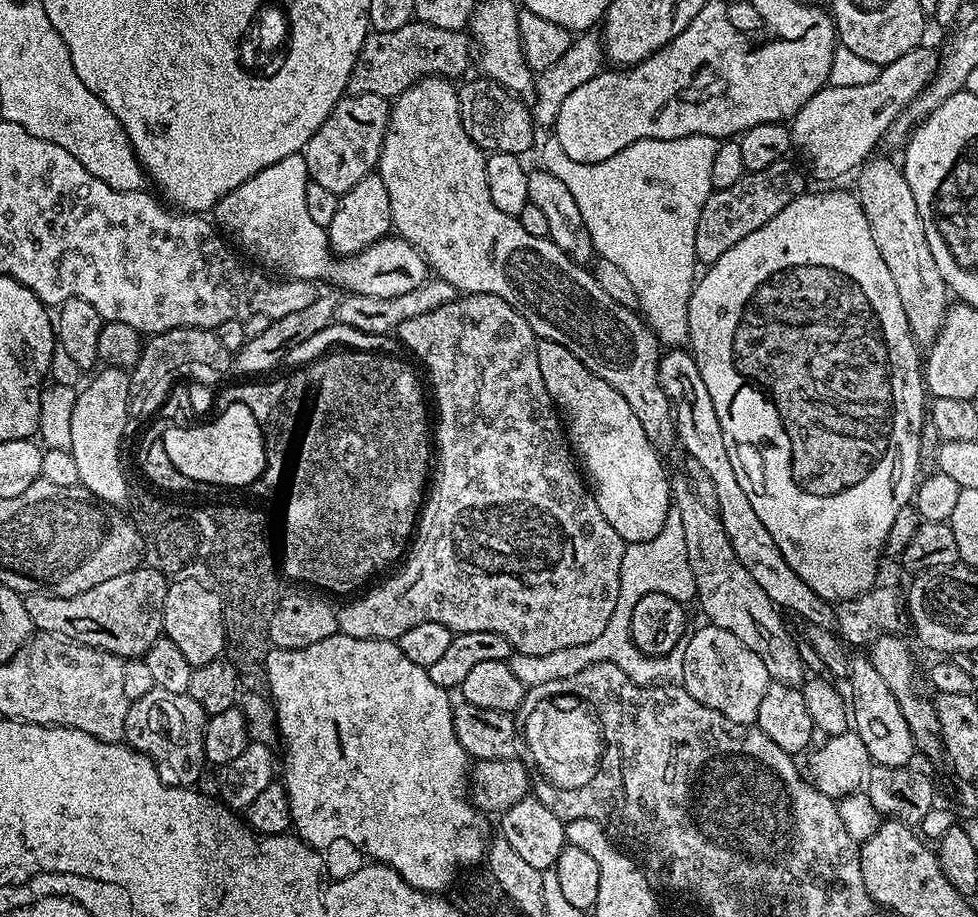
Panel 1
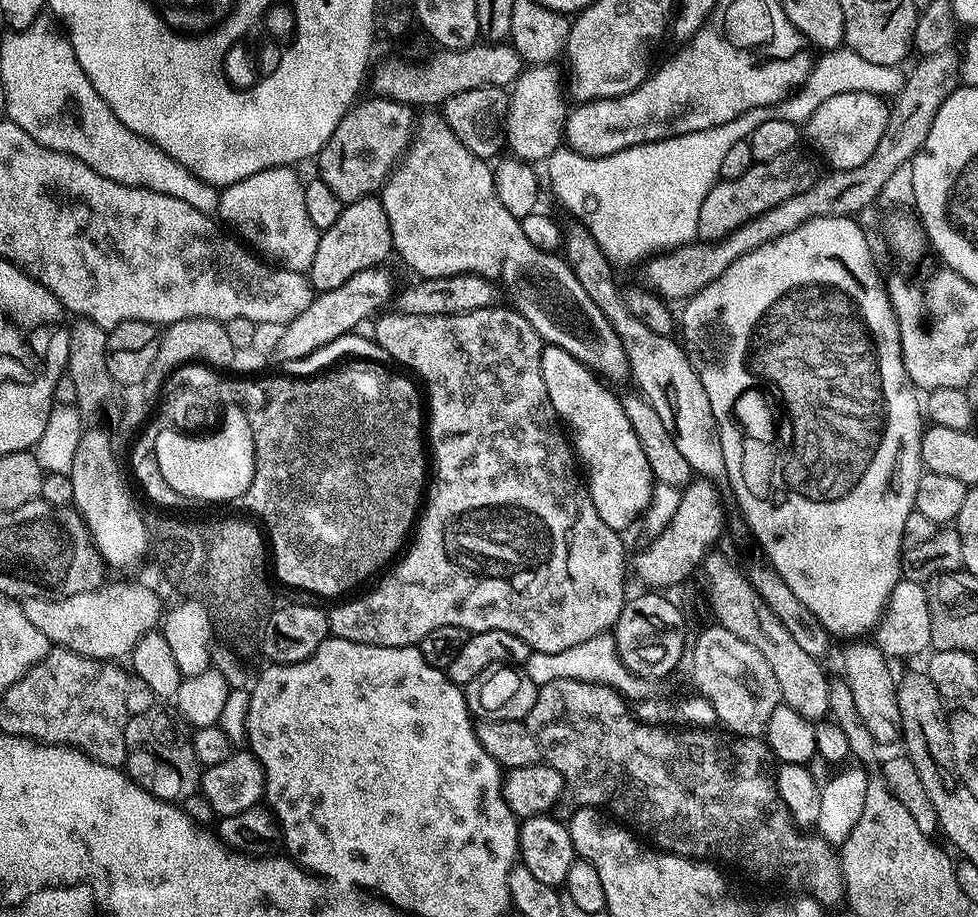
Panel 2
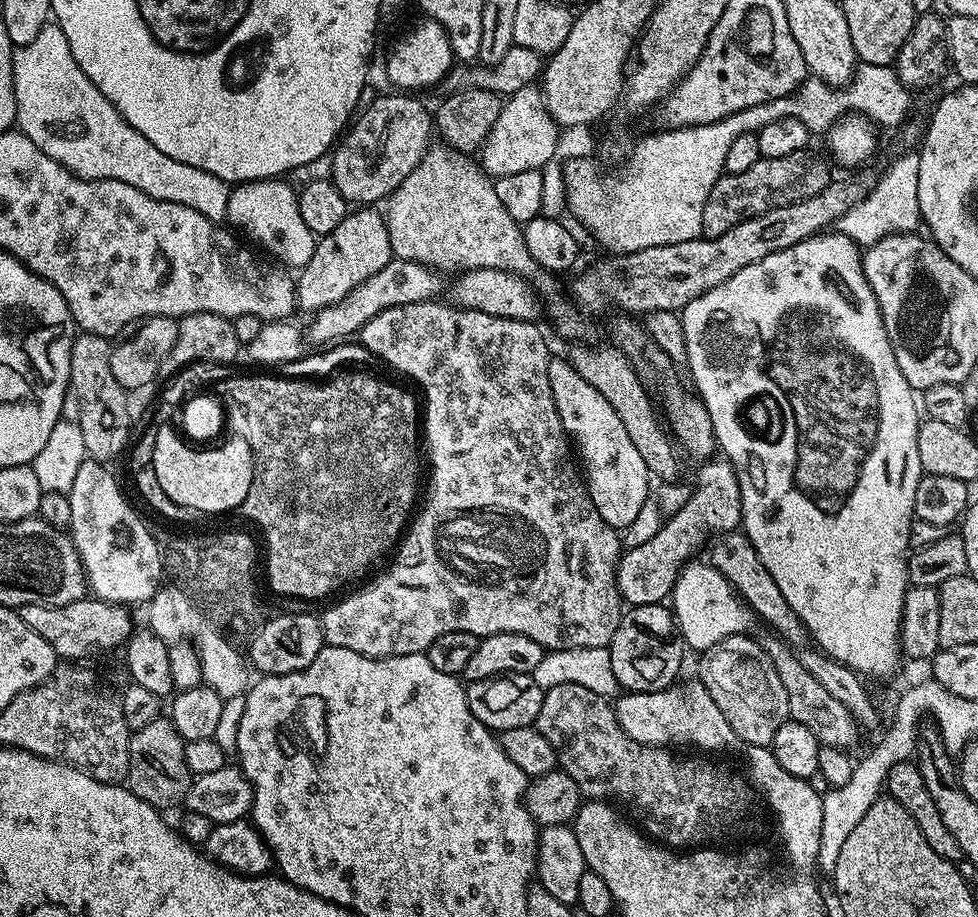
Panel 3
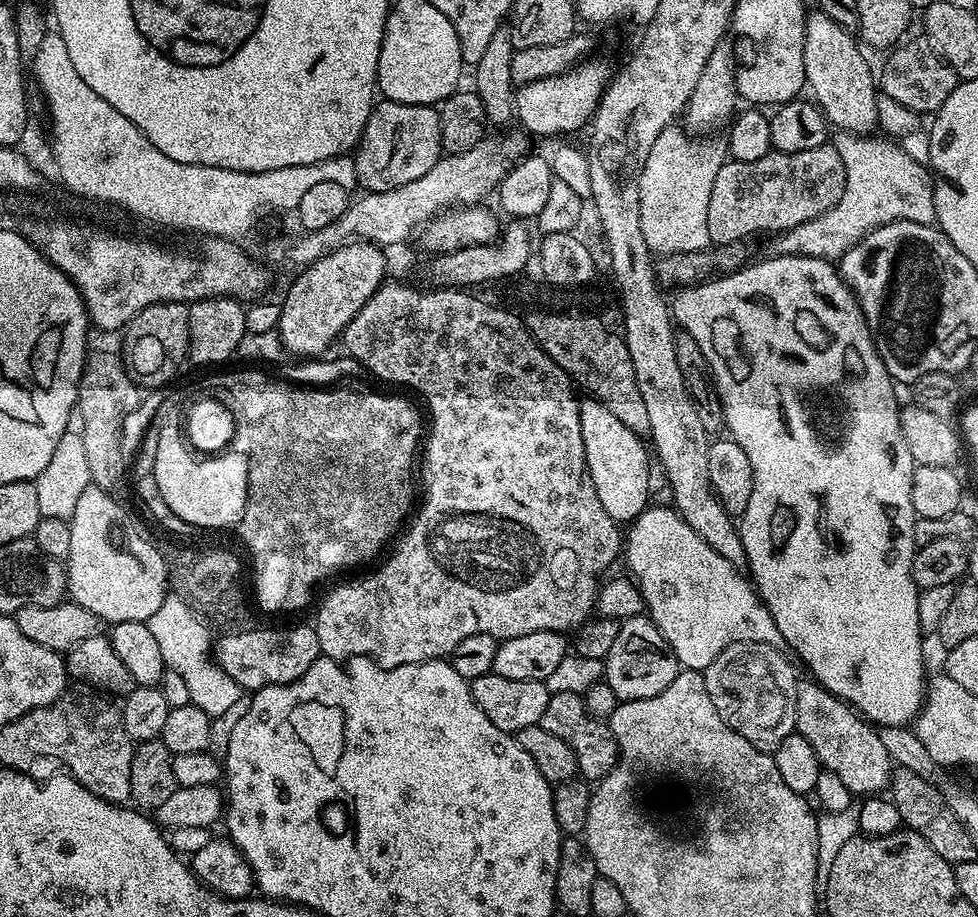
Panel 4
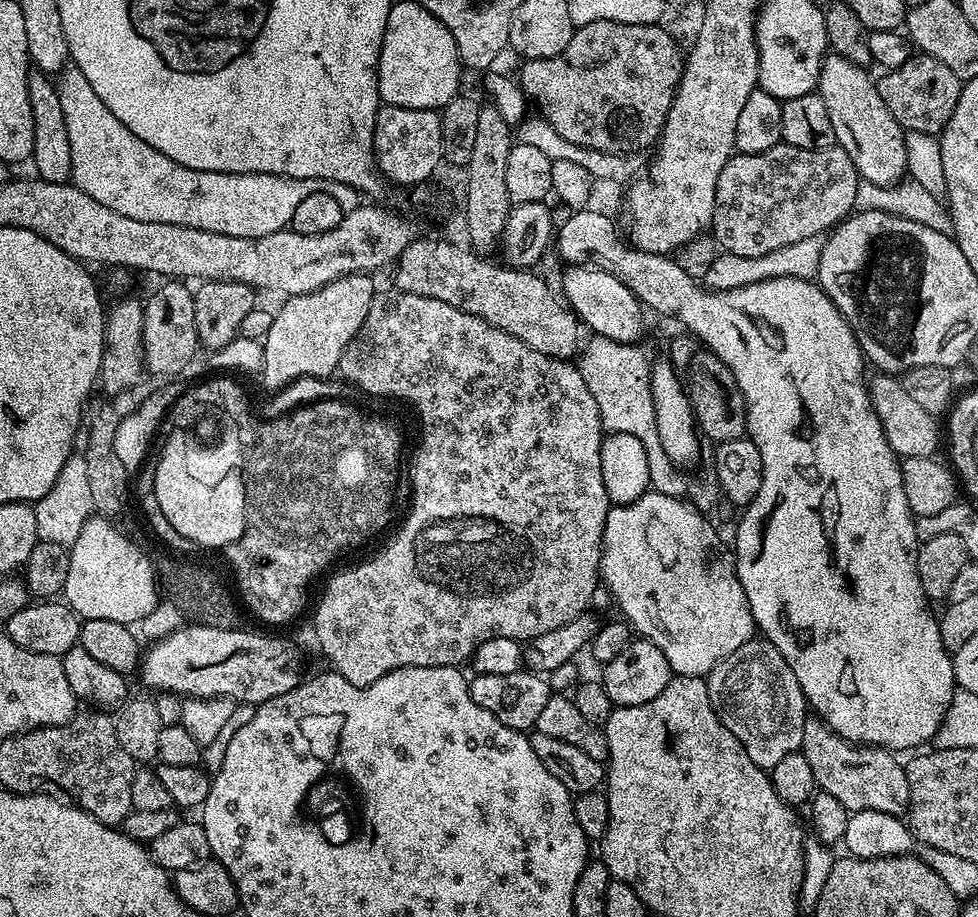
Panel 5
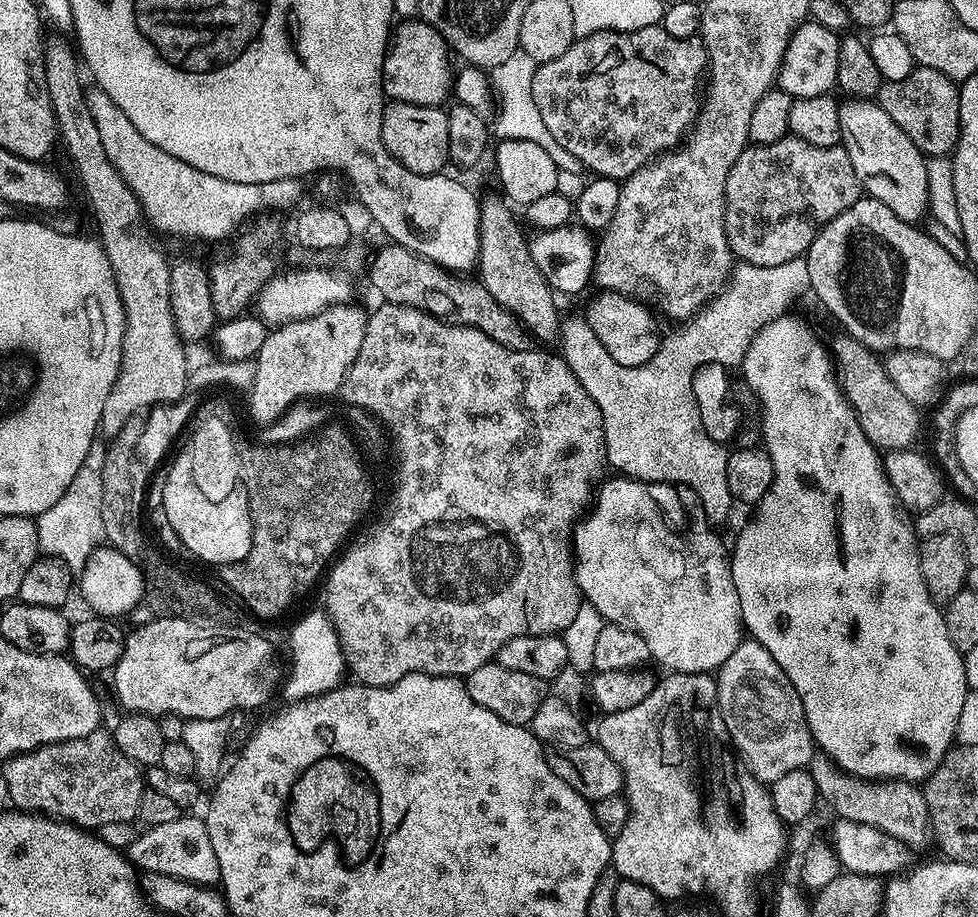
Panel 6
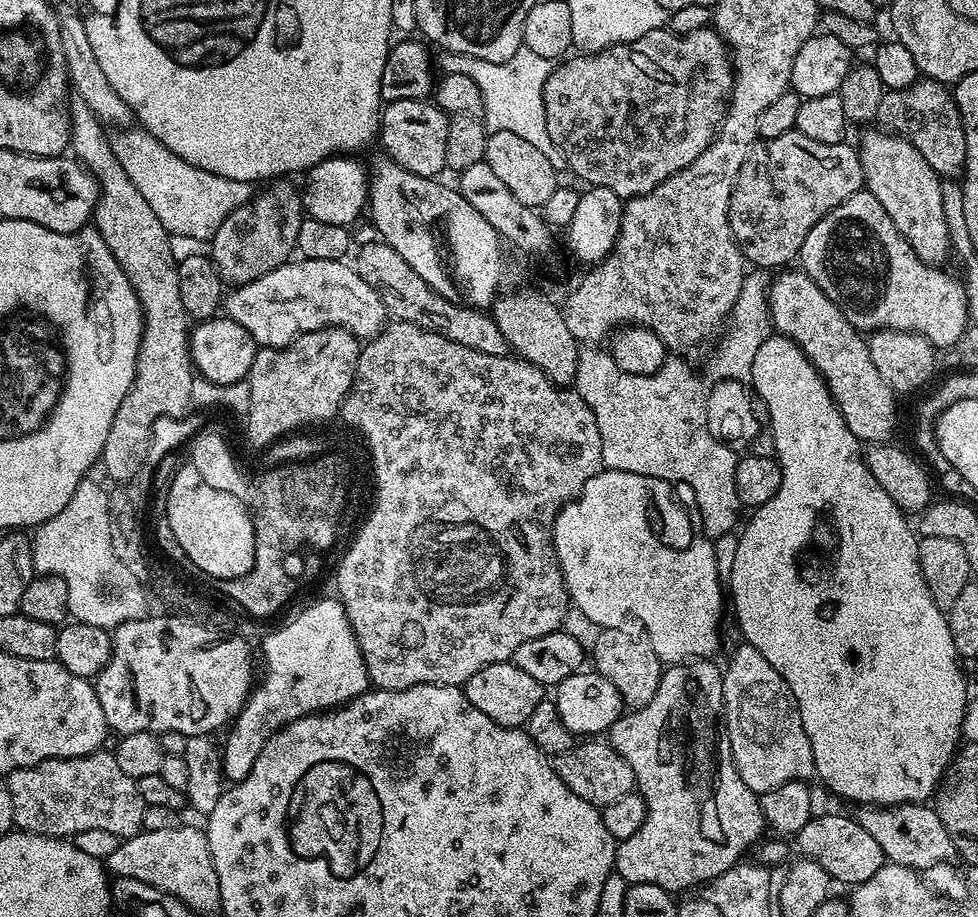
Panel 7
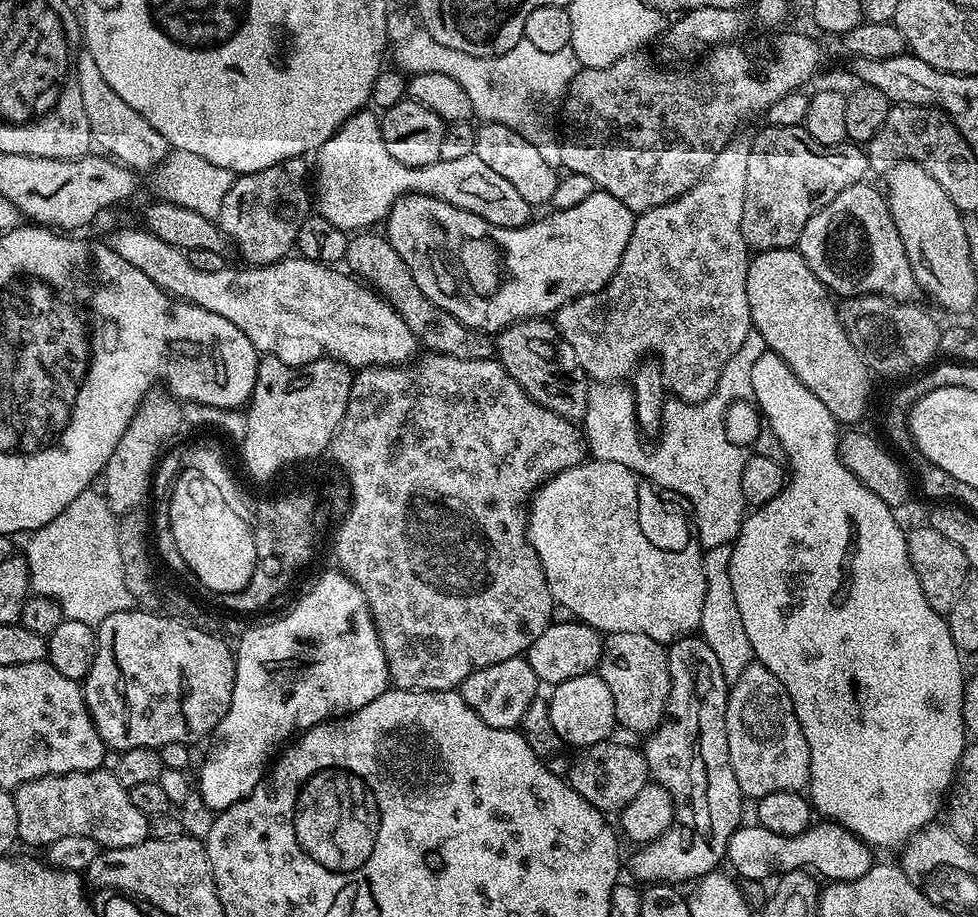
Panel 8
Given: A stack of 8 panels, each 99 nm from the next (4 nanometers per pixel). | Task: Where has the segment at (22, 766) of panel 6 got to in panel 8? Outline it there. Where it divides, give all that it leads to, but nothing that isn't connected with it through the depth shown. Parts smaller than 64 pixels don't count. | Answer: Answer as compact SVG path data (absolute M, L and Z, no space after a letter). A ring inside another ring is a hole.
M95 768L93 772L71 772L70 774L58 774L57 776L43 776L37 780L20 784L14 790L14 806L18 810L18 837L28 844L47 846L58 842L58 838L66 838L70 834L82 834L86 838L94 838L94 842L100 845L101 849L125 848L126 846L138 846L142 841L149 839L150 836L149 817L144 816L142 810L138 810L138 806L134 806L134 802L130 802L128 789L122 786L122 782L118 782L115 771L105 770L104 768Z

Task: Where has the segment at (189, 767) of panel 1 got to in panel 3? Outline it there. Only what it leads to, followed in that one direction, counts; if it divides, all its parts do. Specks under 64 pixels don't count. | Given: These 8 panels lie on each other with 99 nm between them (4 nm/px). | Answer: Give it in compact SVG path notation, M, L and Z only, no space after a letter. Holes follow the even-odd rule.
M157 718L150 726L135 729L129 735L130 770L126 786L142 802L161 810L167 810L171 804L179 805L187 794L194 779L192 772L186 766L184 746L186 741L178 734L171 719Z

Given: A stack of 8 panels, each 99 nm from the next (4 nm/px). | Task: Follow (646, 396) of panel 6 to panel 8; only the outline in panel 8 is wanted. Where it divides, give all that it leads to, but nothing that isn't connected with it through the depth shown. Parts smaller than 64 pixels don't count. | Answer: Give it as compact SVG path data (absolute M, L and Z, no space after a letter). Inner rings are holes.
M755 330L748 335L746 342L742 344L741 349L738 350L738 354L734 354L734 358L730 358L730 362L726 362L726 370L722 370L722 378L718 378L718 386L715 392L710 394L710 398L706 398L701 404L688 404L684 400L677 400L675 398L665 399L664 413L662 414L662 422L660 423L660 434L655 437L652 449L648 449L645 441L640 435L640 428L636 425L636 398L633 389L624 382L596 382L588 389L588 405L586 406L586 414L582 421L582 431L584 433L585 441L588 445L588 451L591 459L601 460L602 462L619 462L620 465L626 466L630 470L634 470L639 476L644 477L646 480L651 480L653 485L657 489L664 490L663 488L669 488L672 492L677 492L680 496L685 496L686 499L692 503L692 512L696 515L696 532L698 537L698 543L701 549L707 550L716 546L729 546L732 541L736 539L736 535L740 533L740 526L744 523L746 515L746 505L744 502L744 495L742 494L742 470L746 466L746 462L749 458L749 453L745 451L743 447L735 445L730 442L730 438L727 437L727 430L725 426L725 413L729 407L736 401L747 401L752 396L752 383L750 382L750 374L754 370L754 365L758 363L758 358L762 358L762 354L768 351L766 342L762 338L762 334L758 334Z

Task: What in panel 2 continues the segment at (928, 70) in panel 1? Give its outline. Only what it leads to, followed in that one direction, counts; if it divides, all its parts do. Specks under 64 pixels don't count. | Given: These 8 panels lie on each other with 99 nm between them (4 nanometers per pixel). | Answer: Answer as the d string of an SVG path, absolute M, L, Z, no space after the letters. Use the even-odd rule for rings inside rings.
M866 92L834 94L834 98L826 98L826 102L822 102L814 114L810 114L806 140L820 151L829 169L850 170L854 166L862 166L862 162L874 154L874 146L878 146L882 130L886 130L889 107L889 101L882 95Z

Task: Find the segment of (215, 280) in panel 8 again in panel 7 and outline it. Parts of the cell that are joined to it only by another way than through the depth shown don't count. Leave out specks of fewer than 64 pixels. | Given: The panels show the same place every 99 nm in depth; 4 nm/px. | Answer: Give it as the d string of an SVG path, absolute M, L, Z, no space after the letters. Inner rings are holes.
M293 259L287 264L270 270L270 274L262 274L249 284L242 284L231 289L232 292L223 297L222 308L227 319L238 322L240 328L248 331L249 337L257 345L266 348L285 348L288 344L299 341L305 332L317 332L320 328L342 328L361 341L367 342L384 329L386 313L382 298L362 282L355 267L344 260L306 260Z

